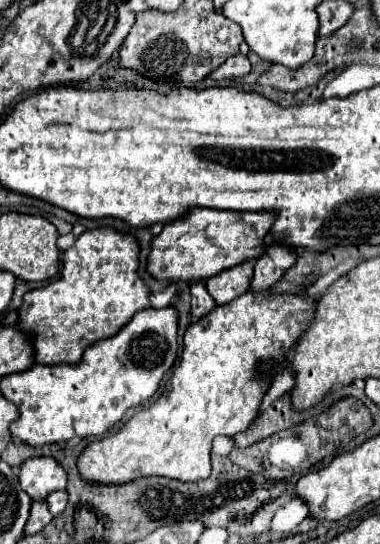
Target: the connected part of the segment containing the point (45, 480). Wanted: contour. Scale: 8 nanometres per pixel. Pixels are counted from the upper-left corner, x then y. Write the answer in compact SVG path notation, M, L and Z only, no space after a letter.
M31 457L21 465L21 473L19 473L19 483L21 489L31 497L31 499L45 499L49 493L53 491L61 491L67 487L67 473L63 471L63 467L59 467L59 463L51 457Z

